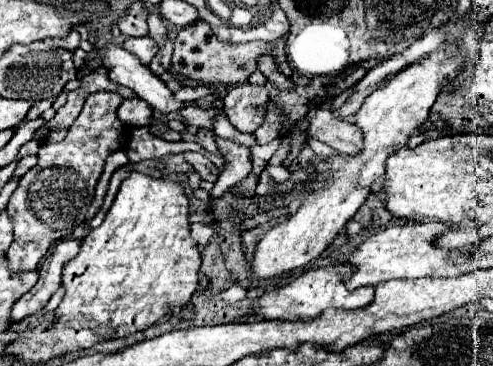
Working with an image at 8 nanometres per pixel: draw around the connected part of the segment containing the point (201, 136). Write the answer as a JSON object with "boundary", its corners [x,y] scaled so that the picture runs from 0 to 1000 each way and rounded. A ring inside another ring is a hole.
{"boundary":[[[404,352],[404,363],[400,363],[400,391],[408,391],[420,413],[432,413],[432,418],[440,413],[432,352]]]}

